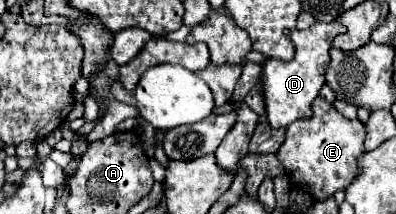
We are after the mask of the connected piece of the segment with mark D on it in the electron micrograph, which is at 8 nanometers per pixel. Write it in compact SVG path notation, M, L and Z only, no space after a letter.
M315 23L311 29L305 31L291 31L291 41L295 45L295 57L291 61L277 61L267 59L261 73L261 93L265 103L265 115L273 129L287 127L289 123L309 117L311 103L319 95L319 89L325 85L325 69L329 65L329 49L333 45L335 35L343 33L345 29L339 23Z

